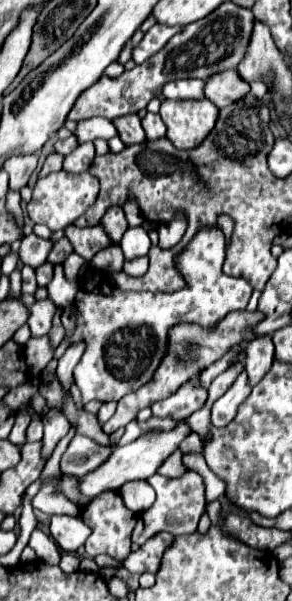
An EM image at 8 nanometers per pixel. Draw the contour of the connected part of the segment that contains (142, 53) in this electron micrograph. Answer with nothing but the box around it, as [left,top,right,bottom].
[131,24,183,64]

